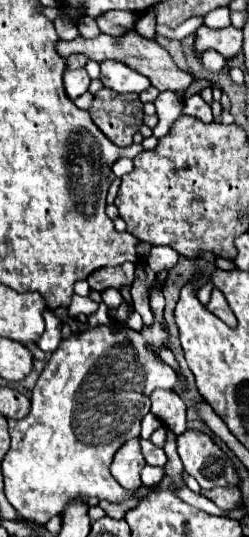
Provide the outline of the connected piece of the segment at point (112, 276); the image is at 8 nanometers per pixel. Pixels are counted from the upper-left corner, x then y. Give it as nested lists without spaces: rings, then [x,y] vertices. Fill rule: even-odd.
[[[124,262],[120,266],[114,268],[100,268],[94,274],[88,276],[88,284],[90,288],[102,292],[104,288],[120,288],[124,284],[132,284],[134,280],[134,264],[132,262]]]

